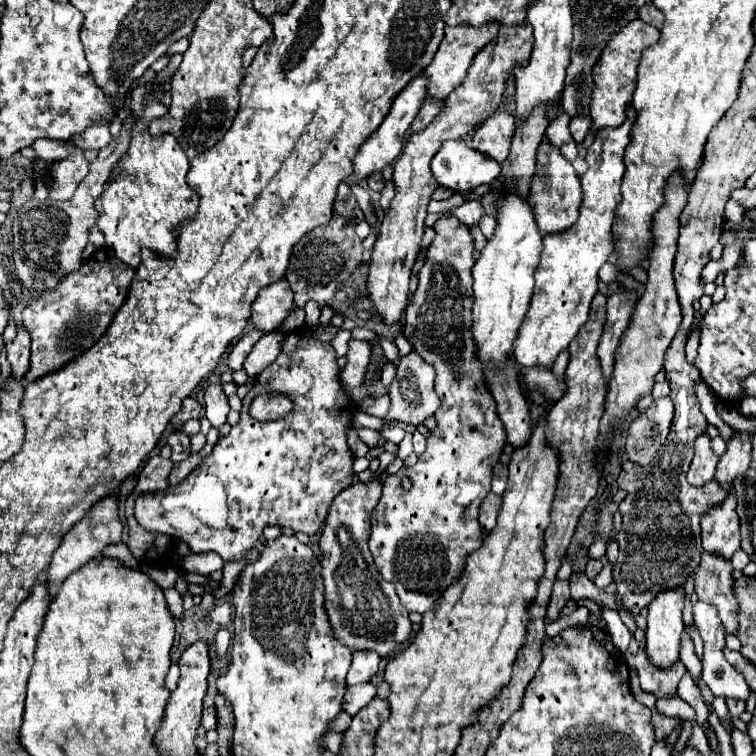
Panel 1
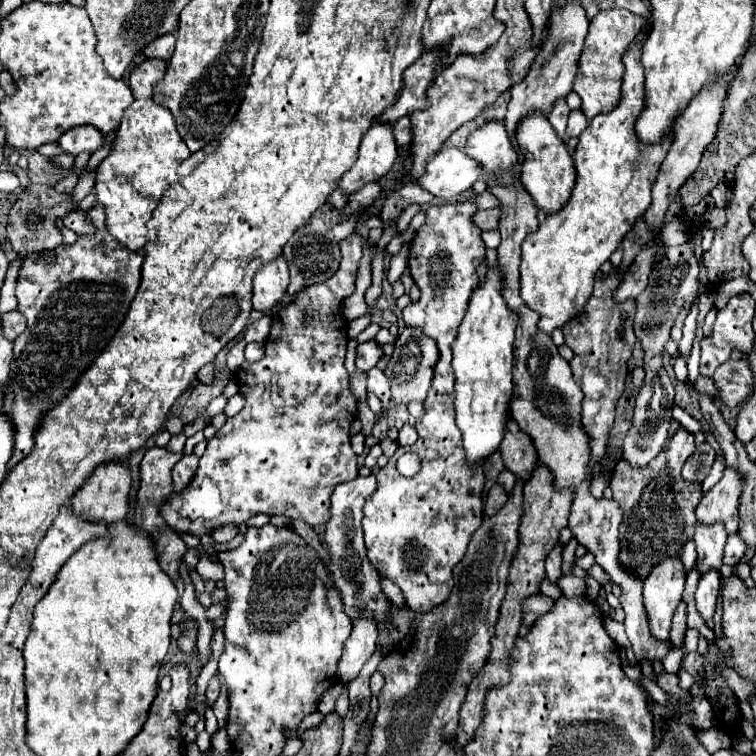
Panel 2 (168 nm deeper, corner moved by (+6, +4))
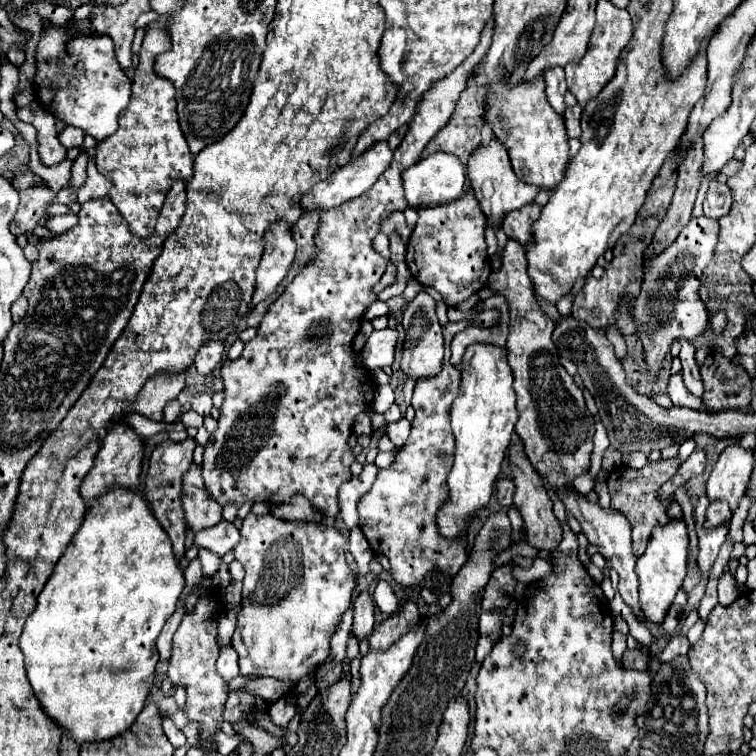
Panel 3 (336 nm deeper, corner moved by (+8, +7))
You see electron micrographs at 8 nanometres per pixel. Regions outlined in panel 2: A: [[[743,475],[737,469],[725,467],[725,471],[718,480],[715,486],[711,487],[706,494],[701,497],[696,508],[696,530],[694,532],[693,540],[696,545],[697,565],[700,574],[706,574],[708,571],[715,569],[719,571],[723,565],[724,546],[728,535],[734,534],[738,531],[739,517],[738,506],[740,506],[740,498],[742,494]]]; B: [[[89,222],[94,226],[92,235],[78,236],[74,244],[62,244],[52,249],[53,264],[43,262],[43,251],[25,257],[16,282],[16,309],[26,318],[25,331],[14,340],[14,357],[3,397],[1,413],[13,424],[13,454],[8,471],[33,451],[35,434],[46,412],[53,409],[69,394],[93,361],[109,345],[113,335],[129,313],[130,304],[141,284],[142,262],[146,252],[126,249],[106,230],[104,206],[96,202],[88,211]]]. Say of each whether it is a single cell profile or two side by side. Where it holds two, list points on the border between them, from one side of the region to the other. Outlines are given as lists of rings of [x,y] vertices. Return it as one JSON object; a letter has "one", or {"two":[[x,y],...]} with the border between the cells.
{"A":{"two":[[698,521],[704,524],[719,521],[728,534]]},"B":"one"}

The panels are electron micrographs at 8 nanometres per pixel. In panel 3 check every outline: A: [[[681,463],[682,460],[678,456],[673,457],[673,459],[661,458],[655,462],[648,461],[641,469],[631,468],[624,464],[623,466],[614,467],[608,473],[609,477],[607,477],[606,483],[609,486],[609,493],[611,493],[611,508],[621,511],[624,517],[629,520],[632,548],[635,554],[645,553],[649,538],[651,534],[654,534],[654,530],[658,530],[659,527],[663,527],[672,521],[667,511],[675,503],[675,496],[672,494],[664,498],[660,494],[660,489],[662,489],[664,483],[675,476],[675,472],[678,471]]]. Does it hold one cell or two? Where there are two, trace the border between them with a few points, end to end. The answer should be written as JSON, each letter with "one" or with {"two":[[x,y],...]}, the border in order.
{"A":"one"}

